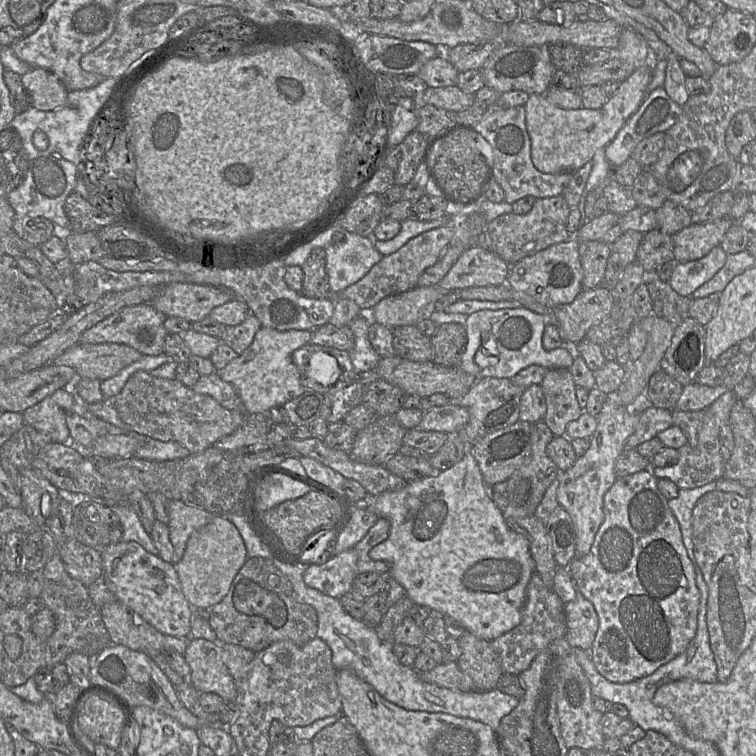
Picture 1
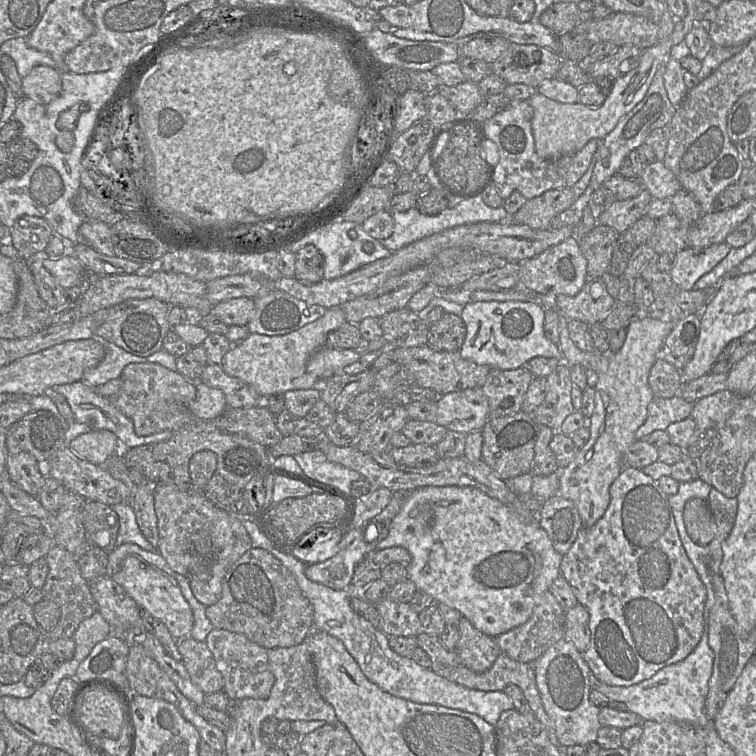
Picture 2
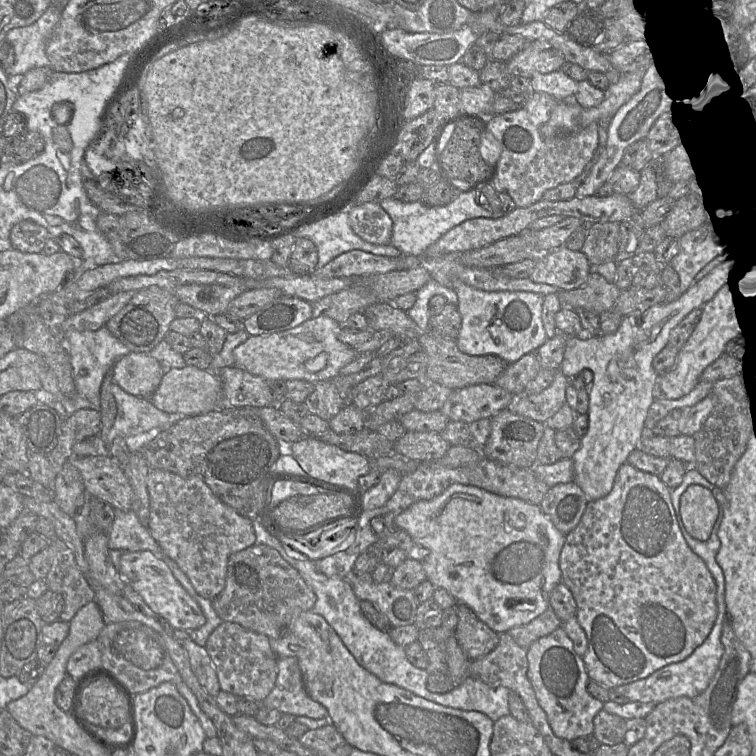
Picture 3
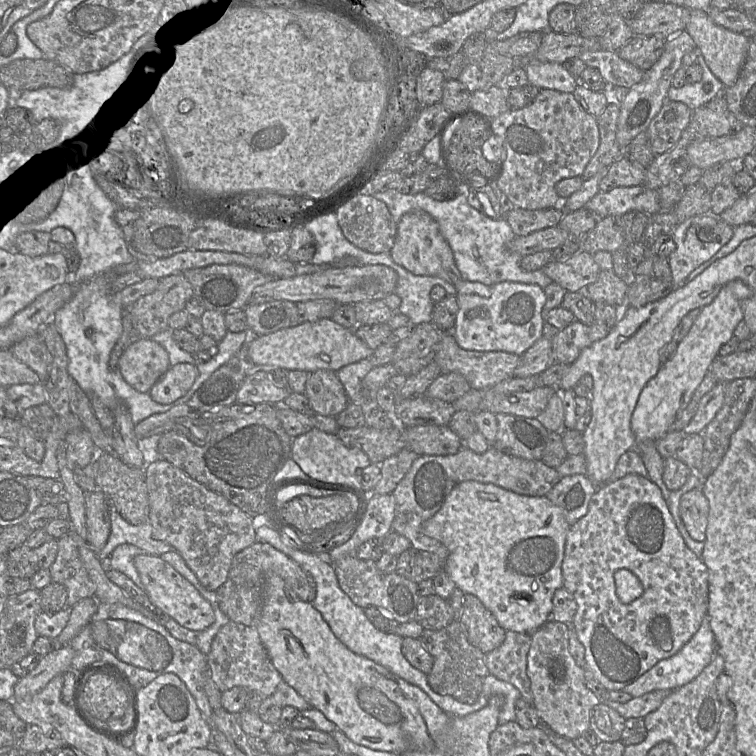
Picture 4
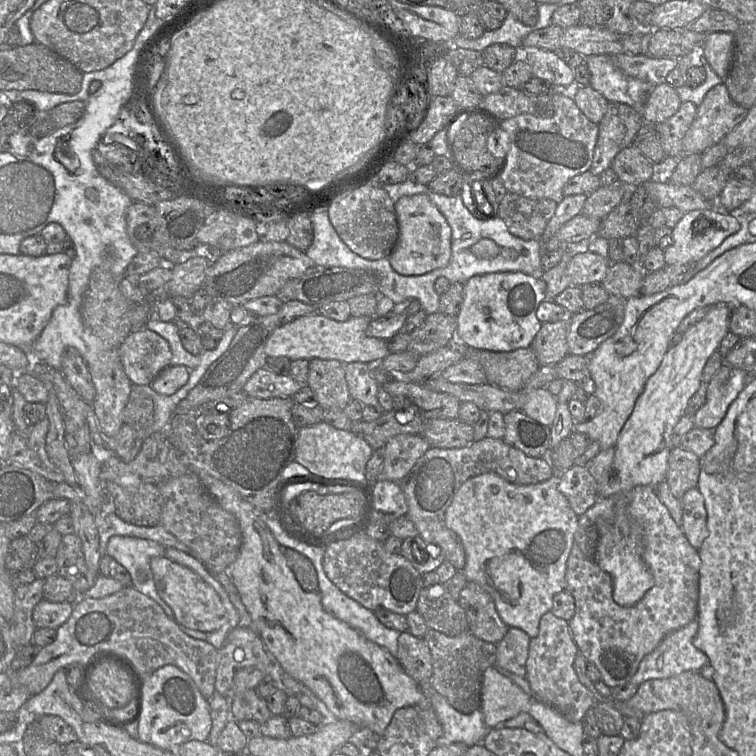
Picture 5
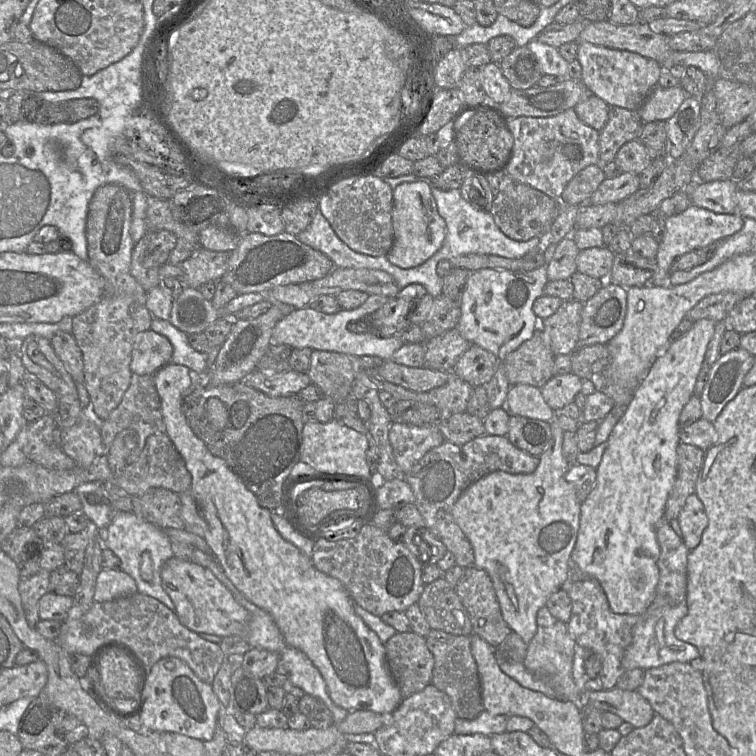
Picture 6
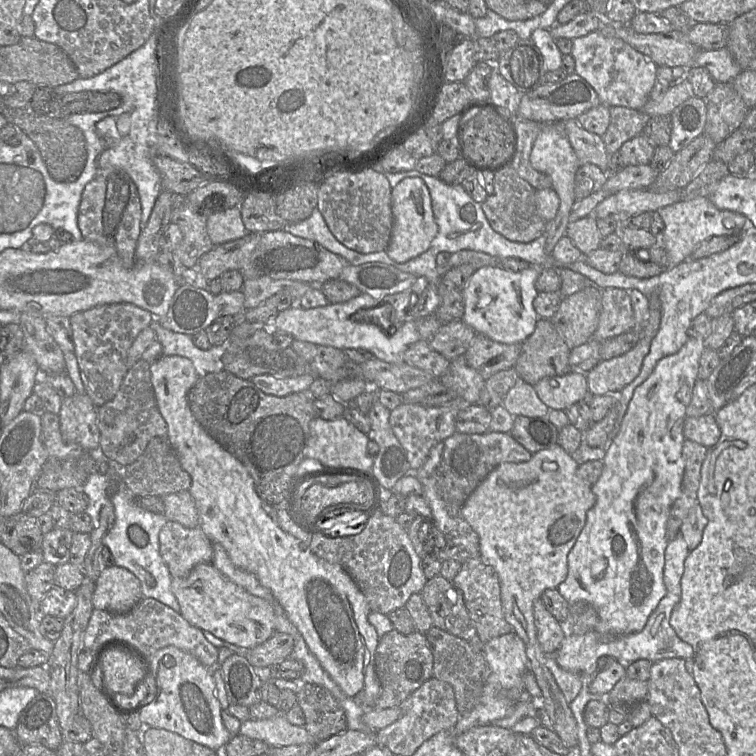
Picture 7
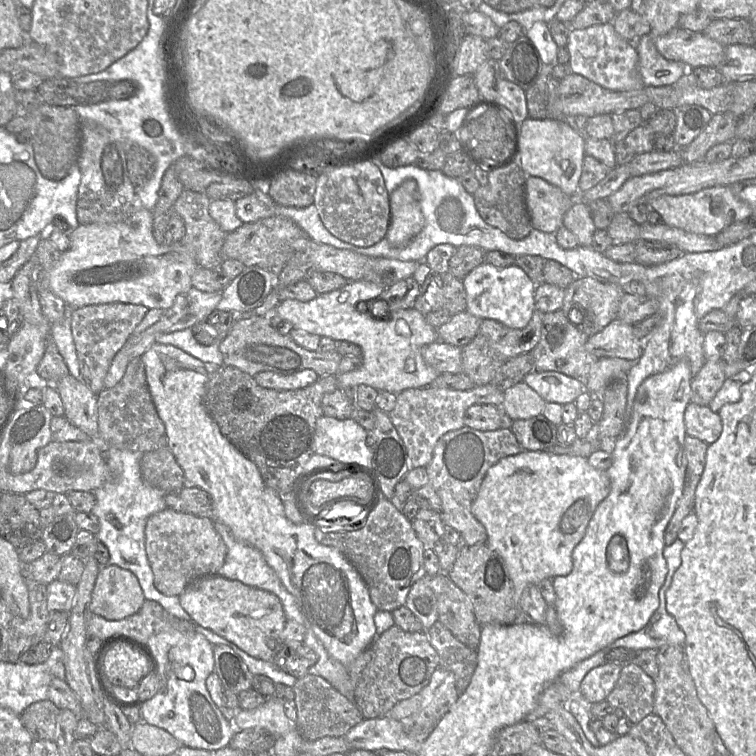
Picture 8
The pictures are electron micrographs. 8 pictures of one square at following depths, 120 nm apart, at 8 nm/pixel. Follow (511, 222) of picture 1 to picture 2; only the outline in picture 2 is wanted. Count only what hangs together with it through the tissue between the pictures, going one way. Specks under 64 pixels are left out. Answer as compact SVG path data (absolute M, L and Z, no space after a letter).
M571 188L549 190L527 200L511 216L511 221L533 229L550 229L551 220L559 213L569 209L574 202L575 196Z

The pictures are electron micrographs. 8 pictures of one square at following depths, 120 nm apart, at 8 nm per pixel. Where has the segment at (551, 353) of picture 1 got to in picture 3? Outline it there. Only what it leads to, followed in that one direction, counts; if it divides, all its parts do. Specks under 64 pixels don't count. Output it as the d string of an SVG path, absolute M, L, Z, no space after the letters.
M452 279L450 287L457 295L461 327L455 342L460 352L472 355L494 355L507 364L535 352L548 339L542 322L544 297L533 292L486 292Z

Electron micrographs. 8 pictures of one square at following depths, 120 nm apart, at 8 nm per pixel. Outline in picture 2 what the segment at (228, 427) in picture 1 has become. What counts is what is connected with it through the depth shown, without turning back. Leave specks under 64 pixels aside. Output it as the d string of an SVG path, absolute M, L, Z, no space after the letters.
M131 363L124 367L120 379L122 385L119 391L109 398L121 413L132 420L138 436L149 436L163 430L178 430L190 422L207 421L198 419L191 413L189 406L196 397L196 387L178 371L172 371L157 363Z

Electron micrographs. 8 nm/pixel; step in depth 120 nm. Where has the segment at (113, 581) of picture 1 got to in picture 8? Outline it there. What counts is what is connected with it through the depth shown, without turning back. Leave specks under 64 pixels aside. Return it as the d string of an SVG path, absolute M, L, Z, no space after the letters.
M215 574L193 580L179 595L179 600L182 608L191 616L195 624L199 624L236 644L252 657L271 661L282 647L282 631L287 619L280 599L269 591Z

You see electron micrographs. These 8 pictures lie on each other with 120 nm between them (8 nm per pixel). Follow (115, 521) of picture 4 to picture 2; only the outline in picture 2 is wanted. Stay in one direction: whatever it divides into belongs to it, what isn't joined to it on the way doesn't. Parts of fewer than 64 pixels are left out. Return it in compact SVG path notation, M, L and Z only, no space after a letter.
M128 502L115 504L111 507L119 519L119 529L116 537L117 546L133 543L145 551L158 552L140 531L134 510Z

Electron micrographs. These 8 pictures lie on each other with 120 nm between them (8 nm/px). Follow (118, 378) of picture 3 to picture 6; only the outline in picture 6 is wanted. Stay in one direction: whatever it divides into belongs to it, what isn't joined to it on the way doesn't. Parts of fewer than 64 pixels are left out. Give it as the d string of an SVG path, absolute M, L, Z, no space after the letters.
M153 330L138 333L133 339L131 372L154 375L171 361L173 346L169 339Z

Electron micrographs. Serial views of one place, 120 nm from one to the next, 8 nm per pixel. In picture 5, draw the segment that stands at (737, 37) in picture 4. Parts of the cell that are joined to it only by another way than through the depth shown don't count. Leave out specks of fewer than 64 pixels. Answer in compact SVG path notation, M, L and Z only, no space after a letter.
M707 33L700 55L707 61L714 72L724 80L727 76L735 49L735 39L732 33Z

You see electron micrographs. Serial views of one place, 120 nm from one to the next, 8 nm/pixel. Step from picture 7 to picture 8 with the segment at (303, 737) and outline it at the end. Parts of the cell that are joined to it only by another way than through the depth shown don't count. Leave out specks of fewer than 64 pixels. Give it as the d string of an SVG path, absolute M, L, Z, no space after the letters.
M276 696L265 698L265 702L255 709L241 709L236 717L236 731L260 727L280 736L296 730L295 721L290 720L284 712L284 702Z

